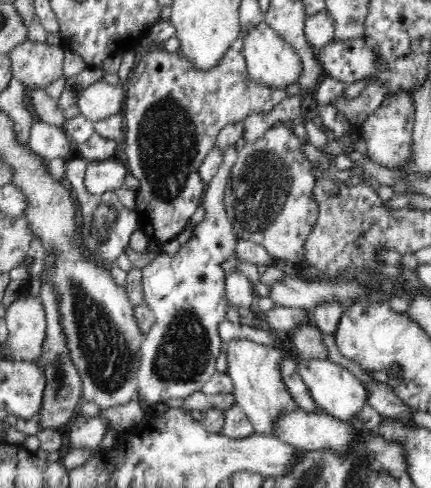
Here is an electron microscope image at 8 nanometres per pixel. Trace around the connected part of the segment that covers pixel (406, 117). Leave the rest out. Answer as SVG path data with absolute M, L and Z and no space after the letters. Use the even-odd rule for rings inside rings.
M398 90L394 94L388 94L385 100L382 100L380 108L368 116L368 120L364 122L364 126L359 131L360 136L366 142L366 156L378 166L388 169L401 169L411 157L414 121L415 103L412 92Z

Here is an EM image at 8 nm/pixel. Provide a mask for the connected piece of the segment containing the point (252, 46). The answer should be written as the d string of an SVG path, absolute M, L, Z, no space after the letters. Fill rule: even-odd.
M262 20L245 33L241 33L239 42L241 53L245 56L248 75L255 83L272 87L272 89L284 89L300 78L303 69L300 55L290 43L287 43L270 25L266 24L266 21Z

